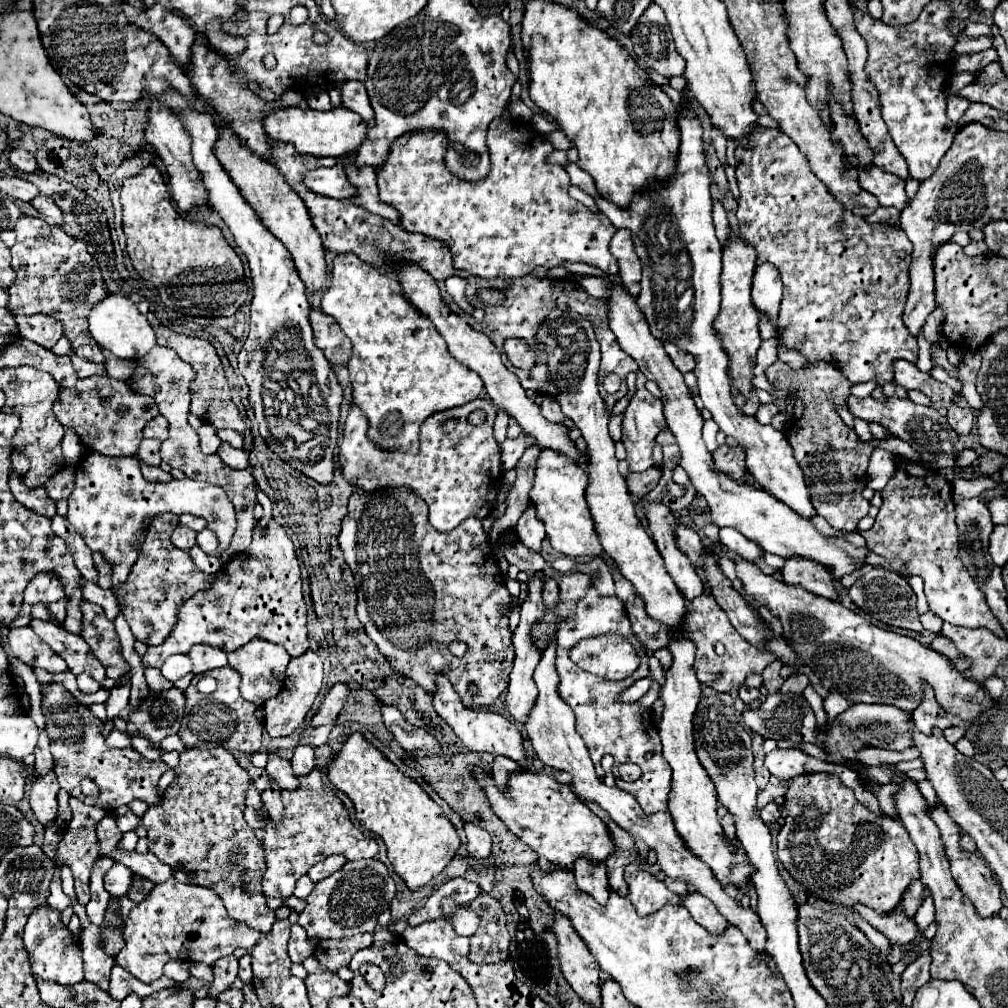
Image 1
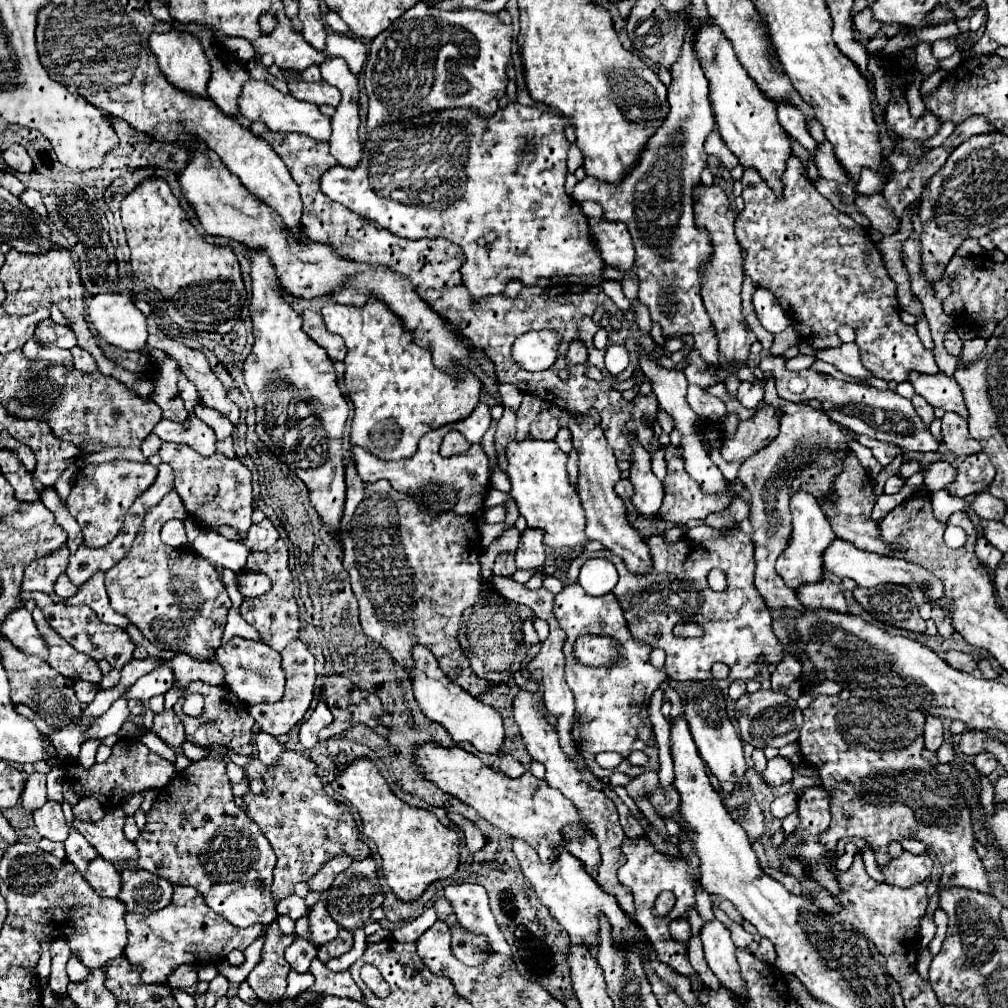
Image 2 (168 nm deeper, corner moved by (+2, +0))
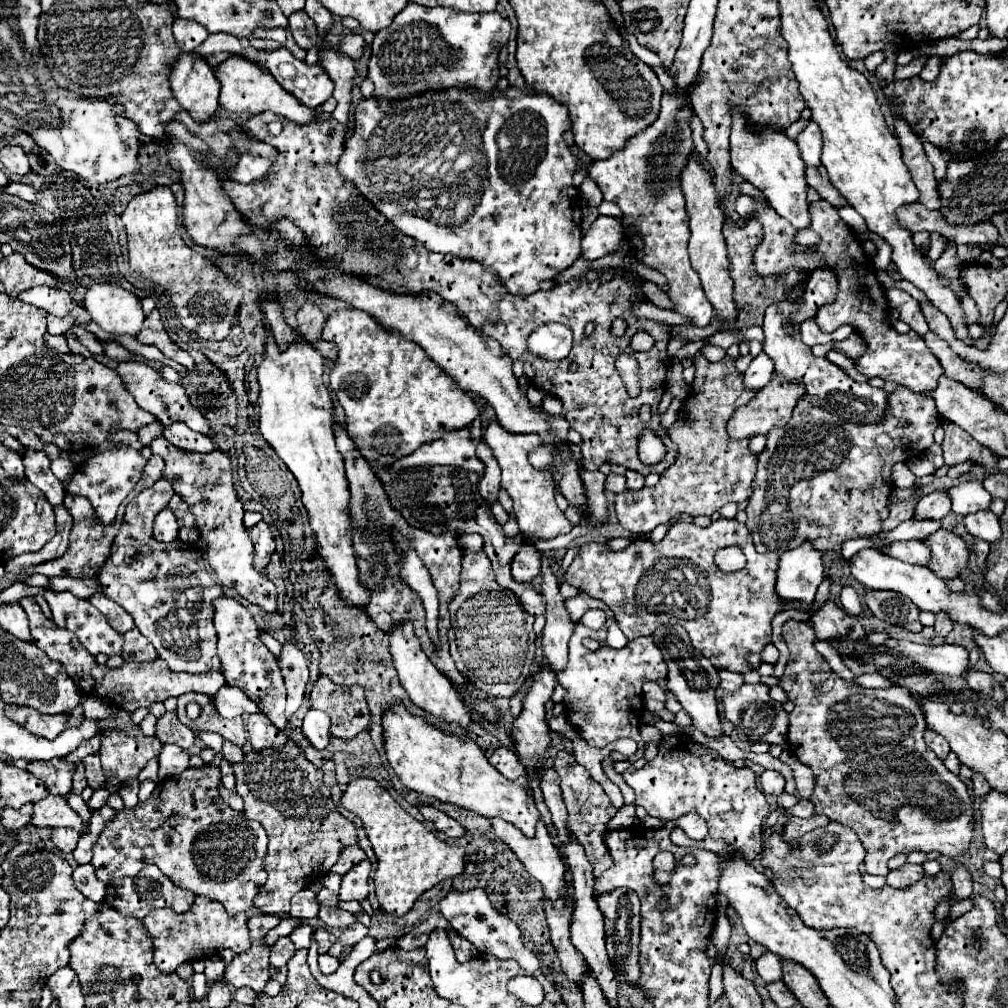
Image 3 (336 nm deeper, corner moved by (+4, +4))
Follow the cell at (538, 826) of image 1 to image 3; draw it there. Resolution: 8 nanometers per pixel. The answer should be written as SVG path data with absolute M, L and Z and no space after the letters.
M392 706L384 714L384 744L390 766L410 790L462 806L484 818L502 818L512 822L528 838L534 838L540 812L530 794L530 780L526 776L518 780L504 778L490 766L474 740L460 740L454 734L440 732L426 720L412 716L404 706Z

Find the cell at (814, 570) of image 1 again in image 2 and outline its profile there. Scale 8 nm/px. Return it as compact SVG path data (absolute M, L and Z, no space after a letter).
M816 582L816 586L800 586L800 594L798 600L804 604L806 610L834 610L834 612L842 612L848 614L846 608L846 600L842 596L840 586L836 586L834 582Z

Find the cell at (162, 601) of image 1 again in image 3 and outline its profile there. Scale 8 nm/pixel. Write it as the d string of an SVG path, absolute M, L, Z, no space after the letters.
M160 478L152 488L142 490L128 502L122 530L114 538L112 554L98 580L102 582L104 596L128 610L136 628L152 642L170 670L192 674L220 670L214 634L214 598L224 594L222 586L214 582L196 544L164 544L152 536L154 518L160 510L168 508L172 496L170 482Z

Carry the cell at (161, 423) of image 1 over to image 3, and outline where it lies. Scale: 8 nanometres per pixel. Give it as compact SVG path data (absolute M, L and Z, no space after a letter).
M172 422L170 426L166 426L164 438L182 450L192 450L192 452L212 452L214 450L214 442L208 436L190 430L184 422Z

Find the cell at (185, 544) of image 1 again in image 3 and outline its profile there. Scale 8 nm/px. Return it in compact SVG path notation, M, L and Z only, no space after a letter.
M164 508L154 522L154 538L160 542L172 542L178 538L178 520L170 508Z

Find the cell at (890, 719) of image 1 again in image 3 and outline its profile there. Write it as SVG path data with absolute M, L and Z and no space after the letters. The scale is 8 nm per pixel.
M786 620L784 628L782 628L782 636L790 648L790 660L788 660L788 666L780 678L780 686L786 690L788 698L796 704L796 708L790 712L790 728L788 728L788 742L790 742L790 748L792 752L798 756L798 760L806 766L812 768L814 772L814 778L816 778L816 790L814 790L814 796L810 798L816 806L816 814L826 814L830 820L834 822L840 822L848 828L852 828L860 842L864 844L866 848L866 858L864 858L864 868L868 874L880 874L880 876L886 876L890 870L886 866L886 862L898 854L898 852L912 852L912 850L920 850L920 852L940 852L940 854L946 854L948 858L958 858L962 854L968 852L970 848L970 842L972 842L972 830L974 830L974 810L972 810L972 798L968 794L968 788L966 784L954 774L950 772L948 768L944 768L942 760L930 752L930 748L926 748L924 744L924 730L926 730L926 720L924 720L924 714L920 710L920 706L914 702L914 698L910 696L908 690L904 688L886 688L886 690L872 690L872 688L862 688L862 686L854 686L852 682L846 682L842 680L830 666L828 662L816 652L814 648L814 630L808 622L798 622L798 620Z

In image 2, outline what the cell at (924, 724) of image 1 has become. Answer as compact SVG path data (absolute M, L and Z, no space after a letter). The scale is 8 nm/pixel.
M926 716L926 728L924 728L924 740L928 750L938 750L944 740L944 724L936 716Z

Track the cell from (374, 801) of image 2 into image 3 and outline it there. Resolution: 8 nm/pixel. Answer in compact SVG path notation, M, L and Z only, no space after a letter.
M354 778L346 786L340 802L364 822L366 836L378 858L374 874L376 896L386 912L396 916L406 914L422 892L464 870L464 848L440 840L424 822L418 822L400 808L400 804L374 778Z

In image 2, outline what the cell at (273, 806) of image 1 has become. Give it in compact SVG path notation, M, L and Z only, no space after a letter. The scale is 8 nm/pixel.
M254 758L250 764L244 766L244 772L246 772L246 776L248 776L250 790L252 790L252 792L260 792L260 788L262 788L262 774L266 772L266 766L264 766L258 758Z

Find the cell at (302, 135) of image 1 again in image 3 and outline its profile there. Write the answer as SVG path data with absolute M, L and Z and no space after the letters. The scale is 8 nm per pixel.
M228 58L226 62L216 66L216 78L222 84L220 90L220 106L226 108L228 112L234 114L260 114L260 112L274 112L298 126L310 124L316 120L318 112L310 110L310 106L302 106L302 102L296 102L294 96L290 96L276 80L272 74L264 74L258 66L254 66L248 60L242 58Z

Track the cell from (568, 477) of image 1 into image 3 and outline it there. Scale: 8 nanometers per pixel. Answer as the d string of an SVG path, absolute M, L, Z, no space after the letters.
M496 420L490 422L486 432L482 434L482 440L492 448L500 470L502 470L502 488L510 494L514 500L514 514L520 524L520 532L528 540L548 540L556 538L560 534L568 534L572 530L570 520L564 516L564 512L558 508L554 500L554 476L550 468L534 468L528 460L530 452L538 448L538 434L510 434L498 426Z

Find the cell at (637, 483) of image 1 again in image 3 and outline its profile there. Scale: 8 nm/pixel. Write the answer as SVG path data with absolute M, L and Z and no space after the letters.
M608 474L604 486L606 486L606 490L612 492L612 494L626 492L626 478L624 478L624 476L616 476L616 474Z

